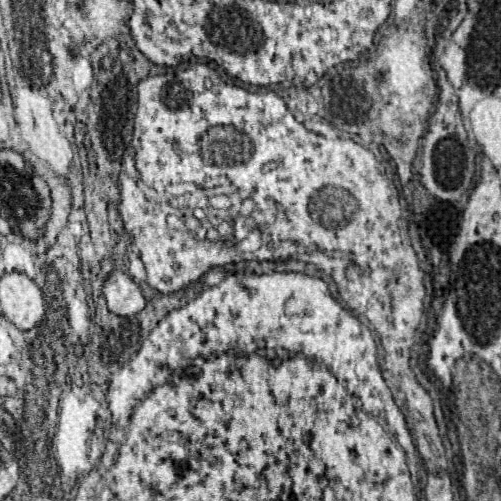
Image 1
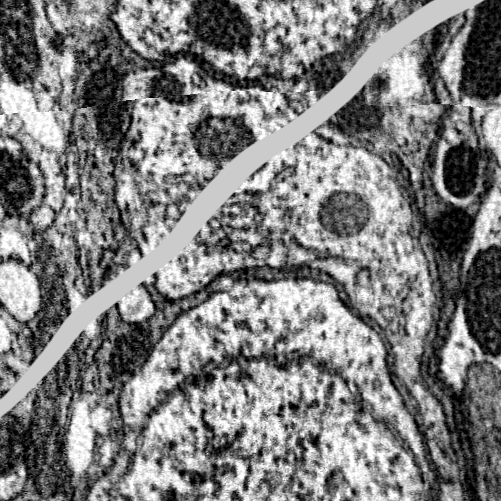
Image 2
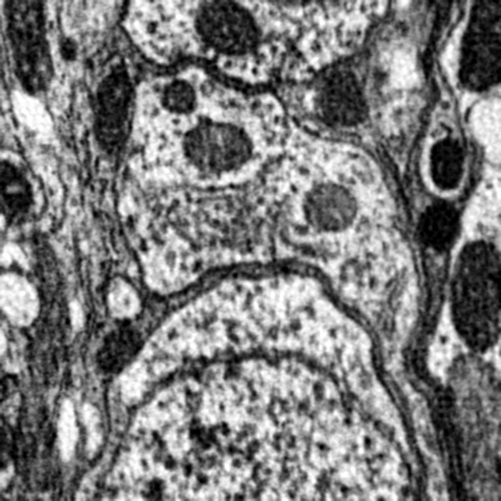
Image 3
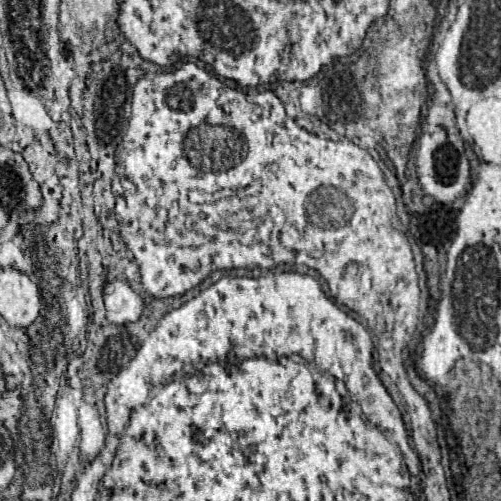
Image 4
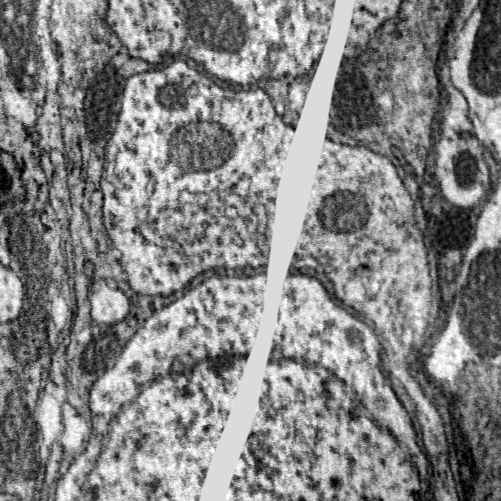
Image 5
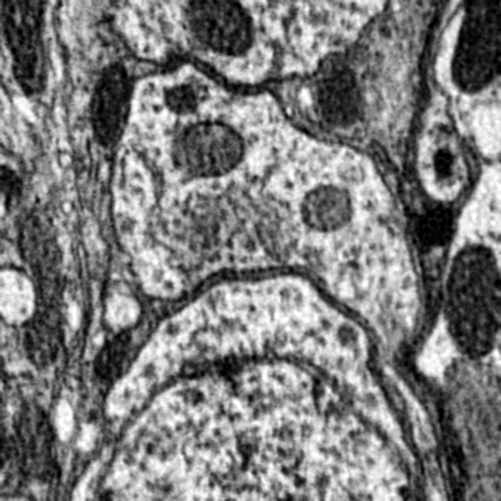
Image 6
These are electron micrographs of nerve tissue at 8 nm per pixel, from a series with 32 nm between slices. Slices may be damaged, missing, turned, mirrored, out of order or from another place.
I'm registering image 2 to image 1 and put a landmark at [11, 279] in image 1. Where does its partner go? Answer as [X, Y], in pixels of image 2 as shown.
[9, 268]

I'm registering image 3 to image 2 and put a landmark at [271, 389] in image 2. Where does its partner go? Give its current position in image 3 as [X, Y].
[261, 386]

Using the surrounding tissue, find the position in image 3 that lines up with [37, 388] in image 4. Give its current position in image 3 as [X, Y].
[37, 388]

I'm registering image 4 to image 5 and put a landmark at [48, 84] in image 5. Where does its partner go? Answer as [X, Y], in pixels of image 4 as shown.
[56, 86]

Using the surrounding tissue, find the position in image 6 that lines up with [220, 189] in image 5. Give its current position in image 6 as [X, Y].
[231, 192]

